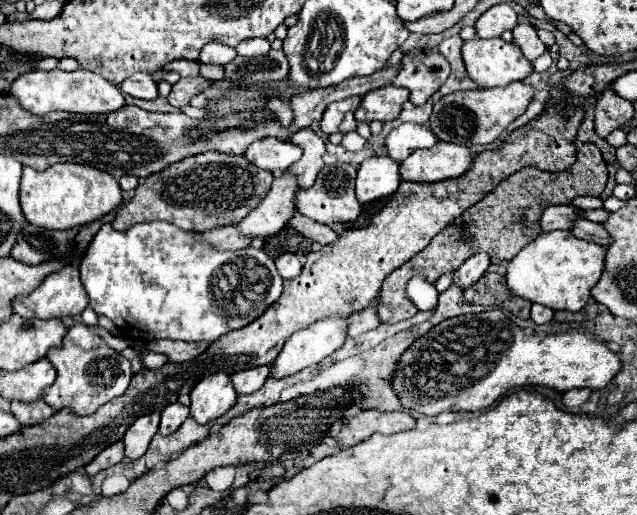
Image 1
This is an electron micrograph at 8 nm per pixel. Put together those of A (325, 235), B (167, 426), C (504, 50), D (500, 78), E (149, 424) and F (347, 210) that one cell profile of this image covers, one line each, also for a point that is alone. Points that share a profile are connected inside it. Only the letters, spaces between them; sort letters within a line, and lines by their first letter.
A
B
C D
E
F

